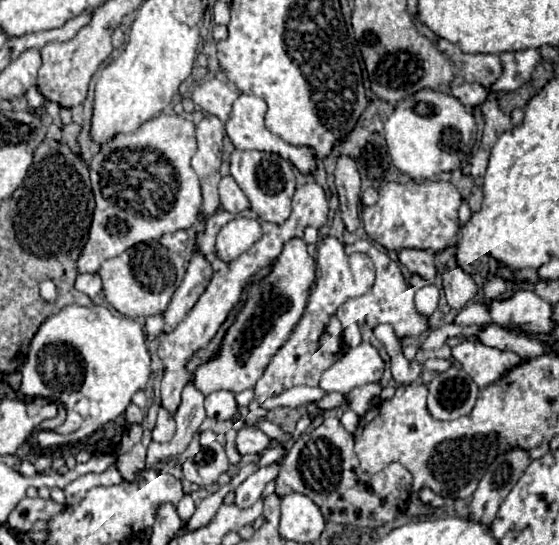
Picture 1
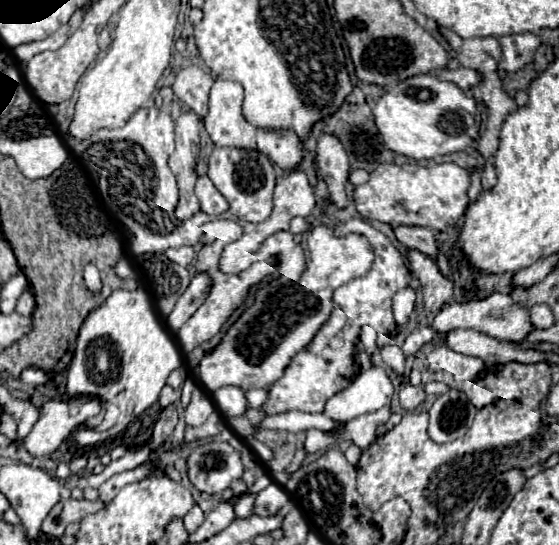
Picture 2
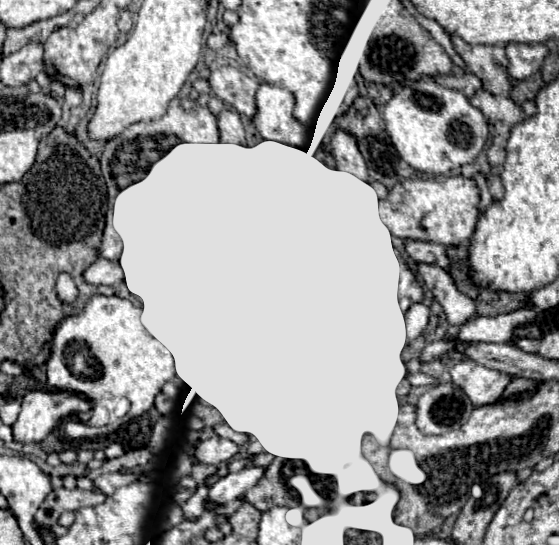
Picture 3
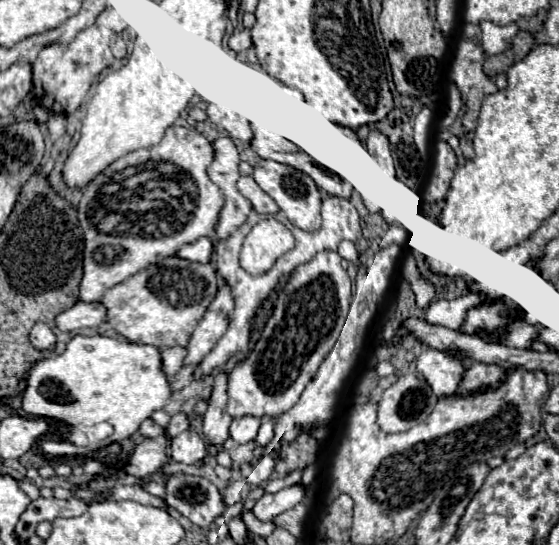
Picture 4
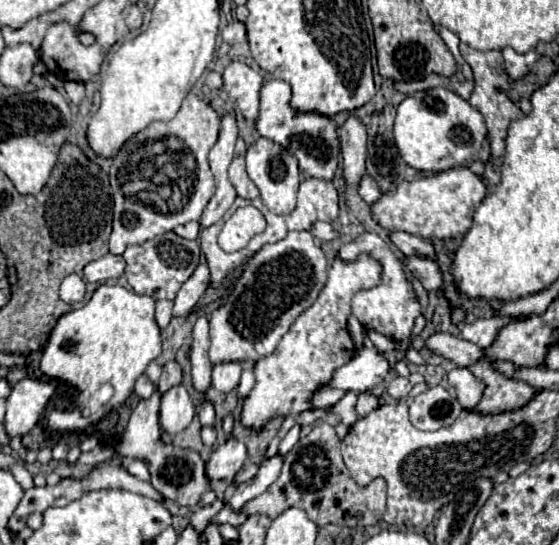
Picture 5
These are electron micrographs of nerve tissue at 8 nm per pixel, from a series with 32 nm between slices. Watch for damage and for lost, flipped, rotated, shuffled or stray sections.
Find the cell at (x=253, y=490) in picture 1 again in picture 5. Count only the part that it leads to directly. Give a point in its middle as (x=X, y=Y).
(x=270, y=470)

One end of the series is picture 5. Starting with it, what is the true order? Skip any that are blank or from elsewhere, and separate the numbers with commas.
5, 4, 3, 2, 1

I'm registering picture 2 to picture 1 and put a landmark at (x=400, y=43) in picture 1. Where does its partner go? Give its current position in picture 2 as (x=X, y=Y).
(x=389, y=28)

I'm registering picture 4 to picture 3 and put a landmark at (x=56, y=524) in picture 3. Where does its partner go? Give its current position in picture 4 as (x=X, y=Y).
(x=35, y=535)

